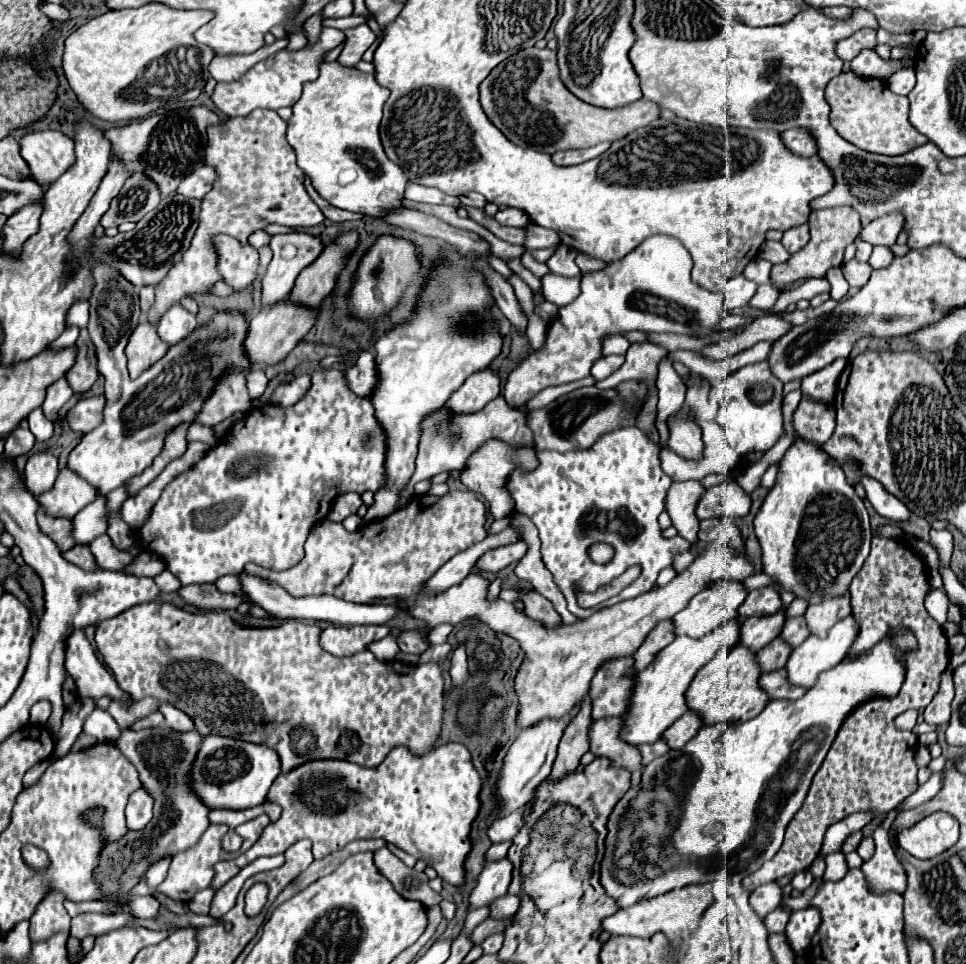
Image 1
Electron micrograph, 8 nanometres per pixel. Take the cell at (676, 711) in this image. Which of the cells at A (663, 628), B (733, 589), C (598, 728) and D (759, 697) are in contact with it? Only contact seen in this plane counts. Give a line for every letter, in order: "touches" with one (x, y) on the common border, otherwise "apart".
A: touches (657, 654)
B: touches (708, 631)
C: touches (622, 735)
D: touches (693, 679)

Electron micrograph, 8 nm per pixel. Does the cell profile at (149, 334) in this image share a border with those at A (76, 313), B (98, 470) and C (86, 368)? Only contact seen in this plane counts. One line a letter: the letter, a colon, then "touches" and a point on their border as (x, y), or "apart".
A: apart
B: touches (126, 357)
C: apart

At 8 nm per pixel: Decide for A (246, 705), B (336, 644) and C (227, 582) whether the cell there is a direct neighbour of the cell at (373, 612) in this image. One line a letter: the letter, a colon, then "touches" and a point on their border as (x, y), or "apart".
A: touches (303, 620)
B: touches (356, 624)
C: touches (241, 589)

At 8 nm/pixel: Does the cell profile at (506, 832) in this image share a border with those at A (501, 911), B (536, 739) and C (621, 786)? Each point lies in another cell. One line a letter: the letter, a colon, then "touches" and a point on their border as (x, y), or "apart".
A: apart
B: touches (512, 810)
C: touches (524, 823)

